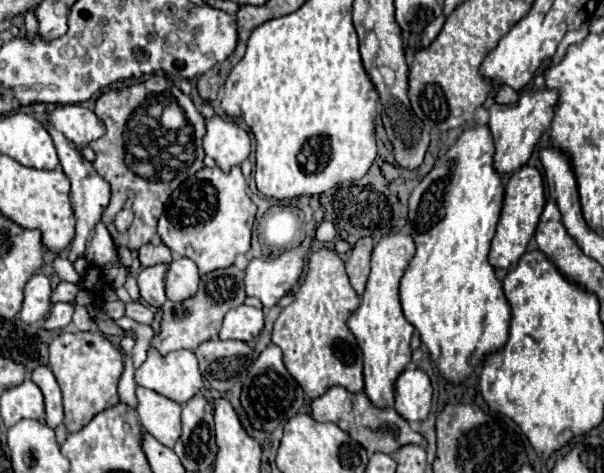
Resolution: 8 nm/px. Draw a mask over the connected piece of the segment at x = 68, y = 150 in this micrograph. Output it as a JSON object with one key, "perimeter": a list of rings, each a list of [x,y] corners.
{"perimeter":[[[45,124],[45,126],[49,130],[49,134],[53,136],[53,142],[55,142],[55,148],[57,148],[61,166],[63,166],[63,172],[71,180],[71,204],[73,204],[73,212],[75,212],[75,218],[77,218],[77,234],[75,234],[75,238],[71,242],[67,258],[69,258],[69,262],[75,262],[75,260],[79,260],[79,258],[85,256],[85,248],[87,248],[87,242],[91,238],[91,232],[93,232],[95,224],[101,220],[103,210],[109,204],[109,184],[97,174],[97,170],[93,168],[93,164],[83,158],[79,146],[75,146],[71,140],[67,140],[51,124]]]}

